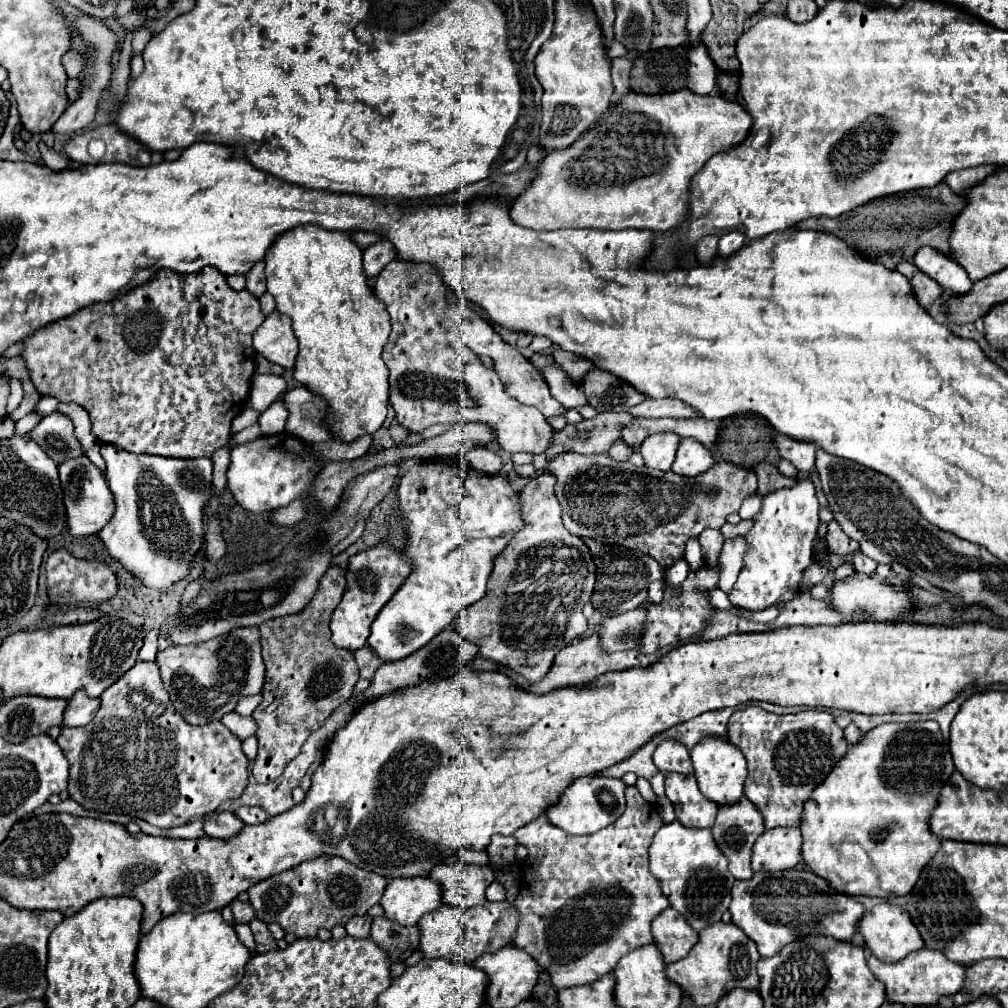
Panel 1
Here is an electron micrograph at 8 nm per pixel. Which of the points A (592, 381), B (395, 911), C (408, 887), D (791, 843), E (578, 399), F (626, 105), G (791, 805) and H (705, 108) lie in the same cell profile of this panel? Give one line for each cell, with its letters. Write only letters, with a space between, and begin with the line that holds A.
A
B C
D
E
F H
G

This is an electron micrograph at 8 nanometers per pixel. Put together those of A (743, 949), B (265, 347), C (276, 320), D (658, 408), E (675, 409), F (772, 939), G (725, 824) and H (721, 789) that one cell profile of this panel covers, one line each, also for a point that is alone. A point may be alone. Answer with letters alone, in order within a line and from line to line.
A
B C
D E
F
G
H

